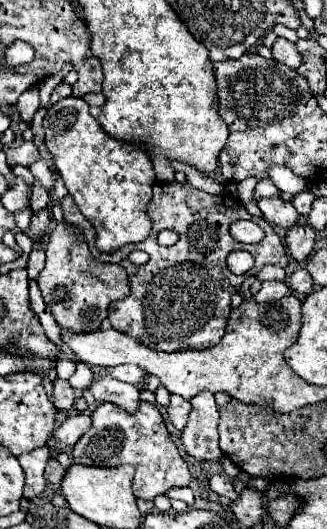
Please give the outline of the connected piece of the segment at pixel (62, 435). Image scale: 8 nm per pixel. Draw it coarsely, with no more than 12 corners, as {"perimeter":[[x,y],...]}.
{"perimeter":[[82,413],[68,417],[54,437],[68,451],[84,435],[92,417]]}

